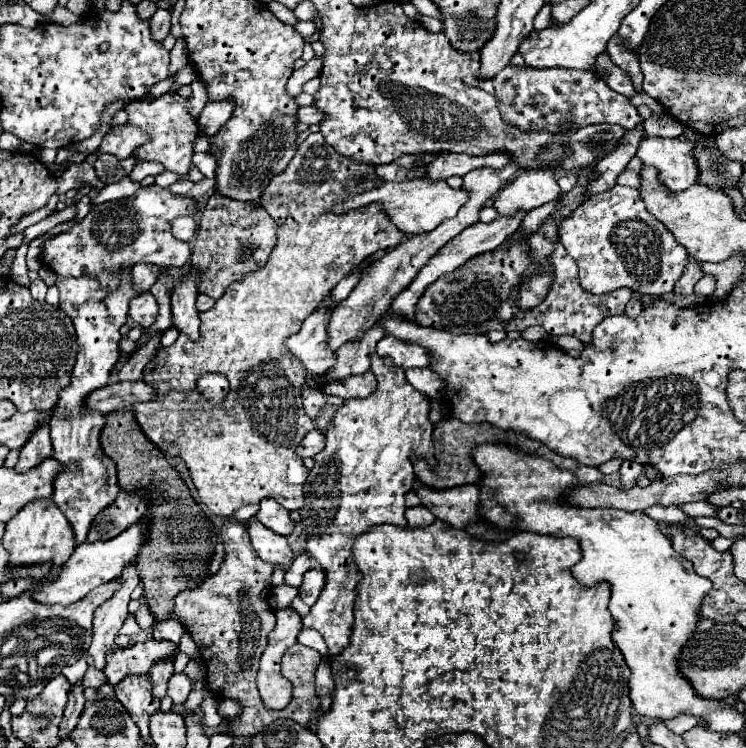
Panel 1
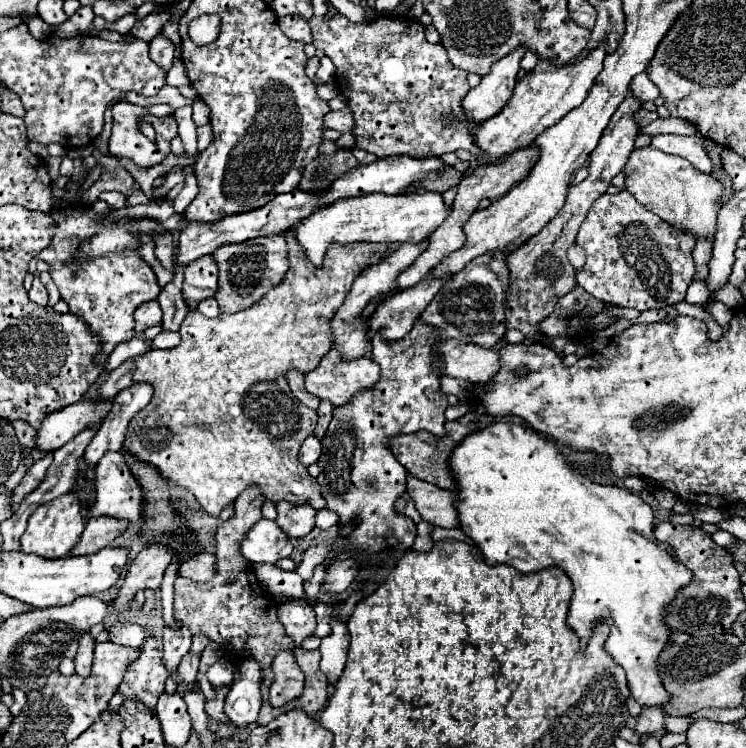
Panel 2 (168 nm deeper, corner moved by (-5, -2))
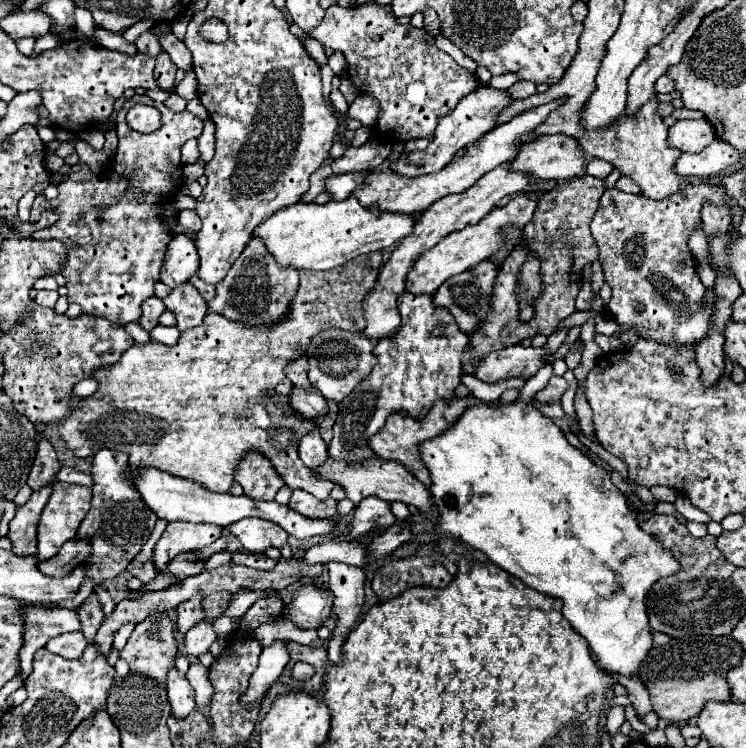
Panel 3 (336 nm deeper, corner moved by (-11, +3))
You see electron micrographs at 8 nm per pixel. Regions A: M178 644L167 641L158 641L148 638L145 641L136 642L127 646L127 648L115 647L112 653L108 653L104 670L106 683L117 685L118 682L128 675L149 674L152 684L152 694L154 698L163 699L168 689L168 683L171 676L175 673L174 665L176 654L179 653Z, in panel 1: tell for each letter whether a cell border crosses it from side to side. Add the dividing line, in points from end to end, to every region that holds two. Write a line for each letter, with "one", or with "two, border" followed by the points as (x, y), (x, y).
A: two, border (175, 657), (166, 656), (160, 658), (148, 672)

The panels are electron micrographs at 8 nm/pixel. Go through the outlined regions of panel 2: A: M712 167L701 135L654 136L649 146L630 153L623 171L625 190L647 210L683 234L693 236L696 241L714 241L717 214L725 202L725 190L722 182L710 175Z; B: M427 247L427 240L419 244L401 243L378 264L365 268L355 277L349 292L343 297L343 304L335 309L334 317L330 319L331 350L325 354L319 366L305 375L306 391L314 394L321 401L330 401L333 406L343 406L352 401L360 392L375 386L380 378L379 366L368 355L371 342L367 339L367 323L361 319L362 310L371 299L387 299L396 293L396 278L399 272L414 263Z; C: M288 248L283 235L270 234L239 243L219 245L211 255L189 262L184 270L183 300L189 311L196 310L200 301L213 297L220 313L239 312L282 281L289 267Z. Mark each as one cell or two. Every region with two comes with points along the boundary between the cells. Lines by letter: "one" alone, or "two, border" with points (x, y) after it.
A: two, border (649, 147), (679, 155), (696, 169), (709, 175)
B: two, border (331, 349), (333, 348), (344, 360), (355, 359), (364, 354), (367, 355)
C: two, border (211, 255), (218, 271), (213, 296)

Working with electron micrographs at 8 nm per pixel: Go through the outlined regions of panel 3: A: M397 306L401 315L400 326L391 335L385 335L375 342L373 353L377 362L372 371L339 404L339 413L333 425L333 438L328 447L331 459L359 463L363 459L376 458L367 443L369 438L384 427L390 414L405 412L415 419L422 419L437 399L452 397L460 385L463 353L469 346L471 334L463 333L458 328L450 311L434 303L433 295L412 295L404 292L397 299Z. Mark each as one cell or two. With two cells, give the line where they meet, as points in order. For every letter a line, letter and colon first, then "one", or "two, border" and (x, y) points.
A: one

